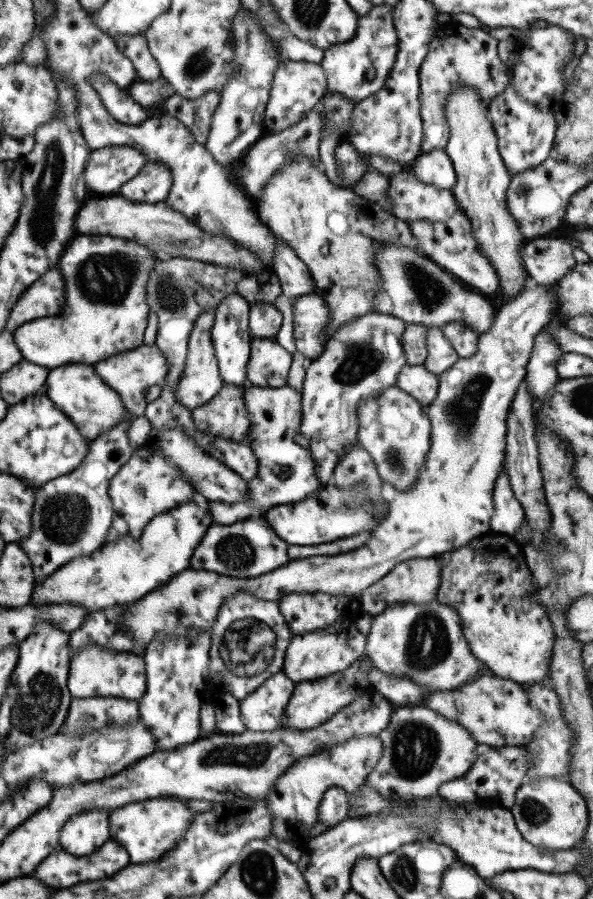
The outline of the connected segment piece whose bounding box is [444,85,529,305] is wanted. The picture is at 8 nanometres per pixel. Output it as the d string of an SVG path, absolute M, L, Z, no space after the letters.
M455 86L444 108L450 125L450 138L445 151L456 172L456 184L451 191L458 202L459 210L472 223L472 236L476 238L480 252L500 274L497 290L500 294L499 304L508 304L529 285L528 271L521 259L521 250L527 240L520 233L507 205L507 189L512 175L500 156L497 134L488 116L487 104L480 100L478 90Z

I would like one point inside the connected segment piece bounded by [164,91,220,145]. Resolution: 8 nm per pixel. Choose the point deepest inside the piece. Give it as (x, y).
(195, 113)

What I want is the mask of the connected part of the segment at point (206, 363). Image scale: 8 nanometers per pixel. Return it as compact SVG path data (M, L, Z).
M208 310L198 315L187 344L186 366L176 390L176 399L191 411L212 400L224 385L219 373L214 346L212 346L212 337L210 337L214 314L214 310Z

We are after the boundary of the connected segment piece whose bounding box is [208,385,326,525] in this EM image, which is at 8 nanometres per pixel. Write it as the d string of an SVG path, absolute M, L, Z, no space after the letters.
M290 385L283 387L250 386L244 390L247 419L250 431L247 435L249 448L258 460L258 473L247 482L246 501L238 506L208 504L208 511L215 524L231 525L235 522L260 517L266 509L276 505L292 504L319 494L326 487L316 475L316 464L311 451L294 441L301 435L303 413L302 395Z

